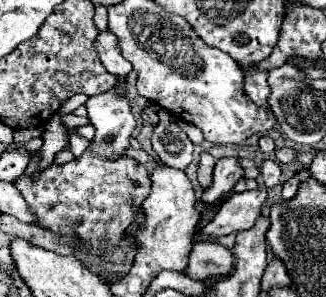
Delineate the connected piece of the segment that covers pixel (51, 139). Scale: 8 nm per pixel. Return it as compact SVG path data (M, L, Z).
M55 114L47 124L43 132L43 146L41 146L41 162L39 170L47 168L47 164L53 162L53 156L69 146L69 128L61 122L61 118Z

